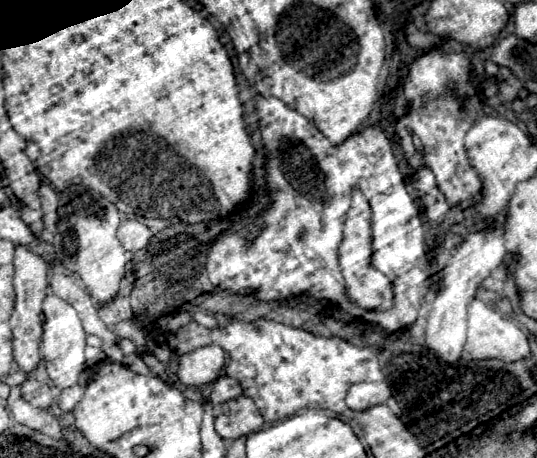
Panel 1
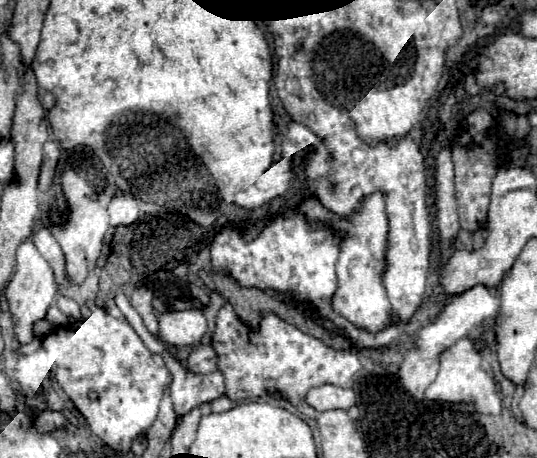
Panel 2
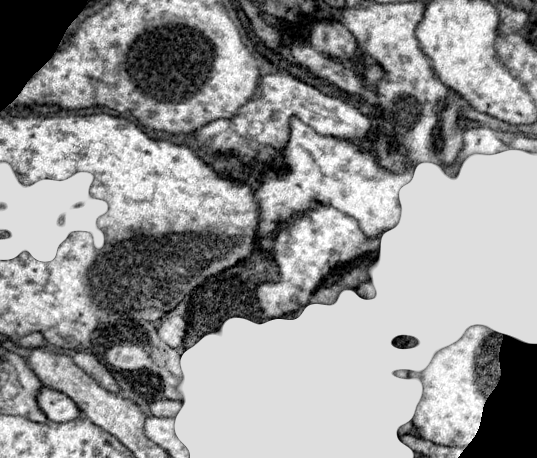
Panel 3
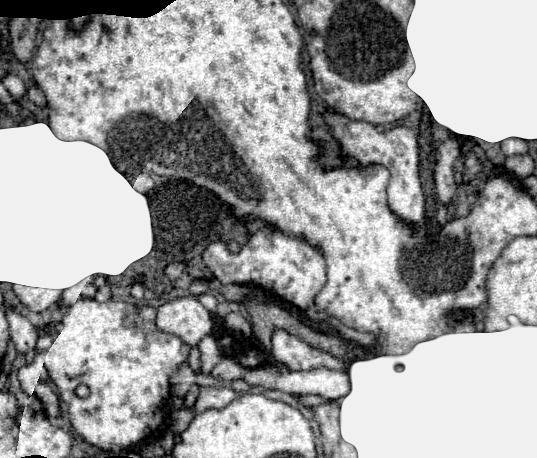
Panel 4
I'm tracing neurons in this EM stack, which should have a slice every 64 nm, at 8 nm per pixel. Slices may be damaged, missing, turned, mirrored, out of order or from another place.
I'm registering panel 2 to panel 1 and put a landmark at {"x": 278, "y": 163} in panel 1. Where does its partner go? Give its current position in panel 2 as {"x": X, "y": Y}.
{"x": 307, "y": 155}

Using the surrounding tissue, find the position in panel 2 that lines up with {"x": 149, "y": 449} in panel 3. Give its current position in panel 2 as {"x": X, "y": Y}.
{"x": 6, "y": 254}

